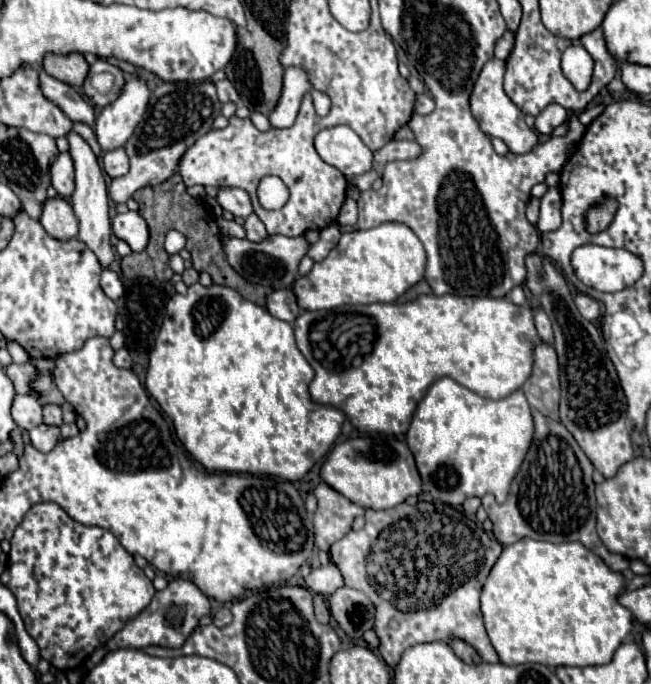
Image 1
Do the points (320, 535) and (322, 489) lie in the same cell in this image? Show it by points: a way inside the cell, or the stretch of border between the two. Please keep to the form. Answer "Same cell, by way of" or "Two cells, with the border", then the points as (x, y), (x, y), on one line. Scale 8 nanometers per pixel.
Same cell, by way of (327, 513)

